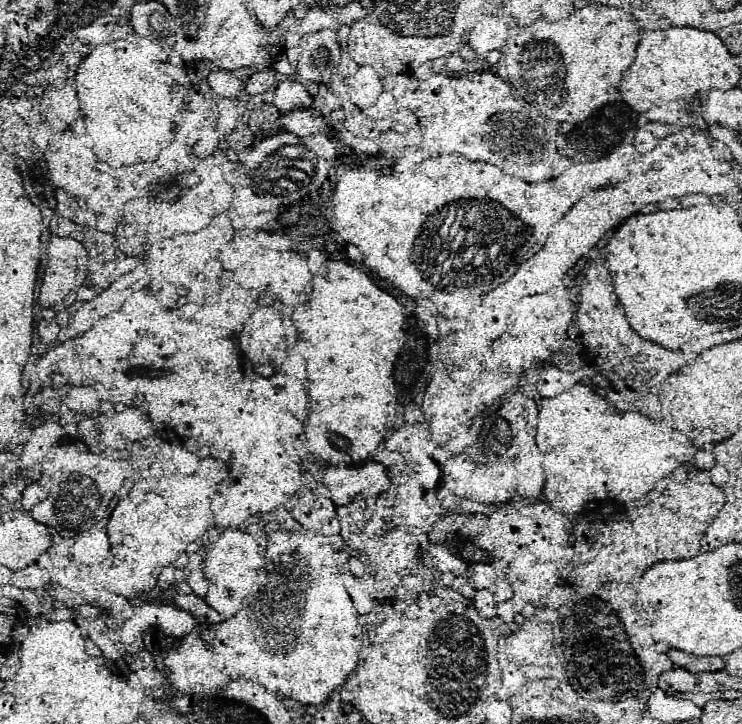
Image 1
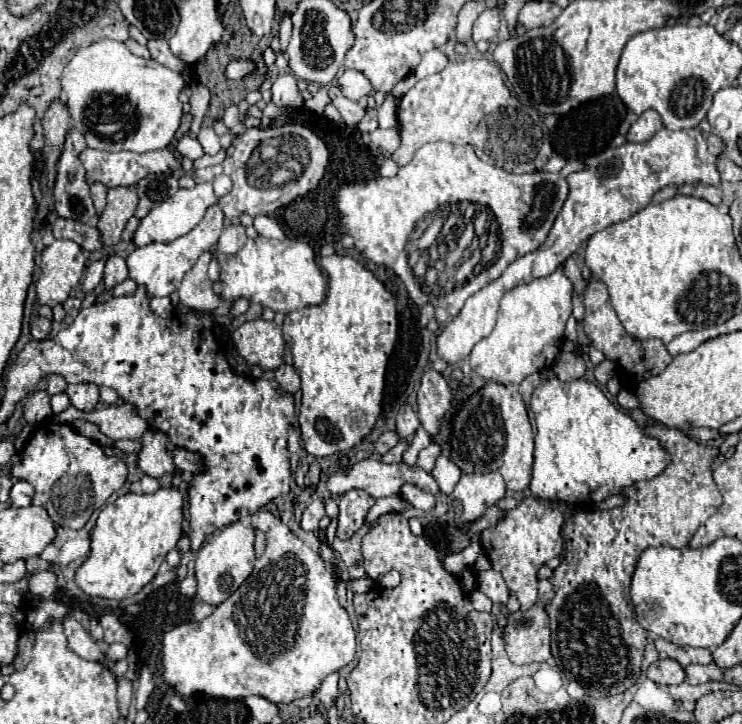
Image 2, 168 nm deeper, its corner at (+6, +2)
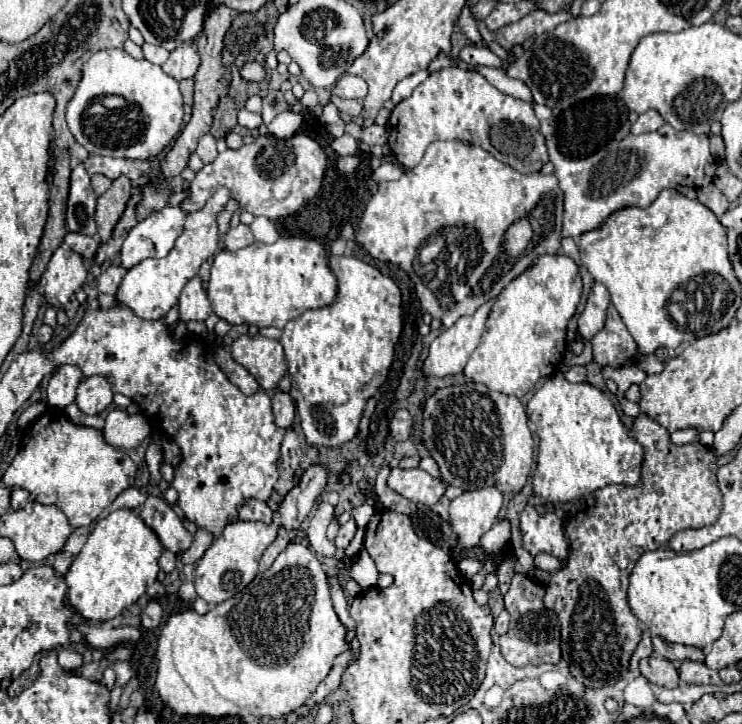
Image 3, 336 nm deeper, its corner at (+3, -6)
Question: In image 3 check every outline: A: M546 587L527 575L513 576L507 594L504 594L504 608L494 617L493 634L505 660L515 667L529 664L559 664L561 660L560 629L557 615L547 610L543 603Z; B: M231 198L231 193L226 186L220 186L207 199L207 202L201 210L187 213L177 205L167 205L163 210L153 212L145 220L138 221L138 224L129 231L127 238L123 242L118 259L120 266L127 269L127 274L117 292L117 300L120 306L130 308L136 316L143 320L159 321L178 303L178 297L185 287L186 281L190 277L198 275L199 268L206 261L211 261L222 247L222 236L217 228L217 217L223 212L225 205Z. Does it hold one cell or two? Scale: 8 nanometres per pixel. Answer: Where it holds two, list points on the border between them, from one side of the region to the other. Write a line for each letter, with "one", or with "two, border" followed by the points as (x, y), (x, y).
A: two, border (505, 608), (509, 616), (509, 624), (506, 632), (498, 637)
B: two, border (187, 213), (182, 232), (176, 238), (172, 248), (163, 257), (146, 257), (127, 270)

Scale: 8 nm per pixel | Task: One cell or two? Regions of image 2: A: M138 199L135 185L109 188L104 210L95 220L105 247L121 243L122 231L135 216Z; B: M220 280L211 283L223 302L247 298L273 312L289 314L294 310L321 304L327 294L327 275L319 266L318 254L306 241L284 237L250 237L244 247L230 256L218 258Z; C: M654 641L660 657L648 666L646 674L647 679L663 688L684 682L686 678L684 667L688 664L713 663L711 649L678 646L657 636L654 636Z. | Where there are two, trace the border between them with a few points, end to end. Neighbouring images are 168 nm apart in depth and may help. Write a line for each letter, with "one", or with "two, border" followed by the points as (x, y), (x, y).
A: one
B: one
C: two, border (660, 656), (664, 655), (675, 659), (683, 667)

